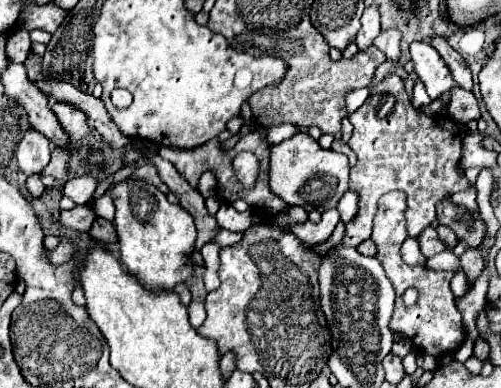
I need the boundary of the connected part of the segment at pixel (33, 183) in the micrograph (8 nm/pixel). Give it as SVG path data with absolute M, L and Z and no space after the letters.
M40 175L28 177L28 179L26 179L26 189L28 189L28 193L30 193L32 197L40 197L42 191L44 191L44 185L42 185L42 181L40 181Z

